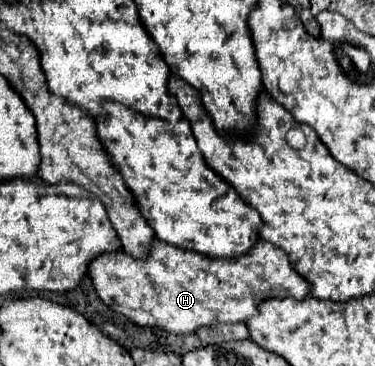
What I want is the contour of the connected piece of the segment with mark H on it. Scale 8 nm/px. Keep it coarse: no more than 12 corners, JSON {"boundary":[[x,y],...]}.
{"boundary":[[261,239],[245,259],[165,241],[105,253],[97,295],[141,327],[245,323],[311,283]]}

